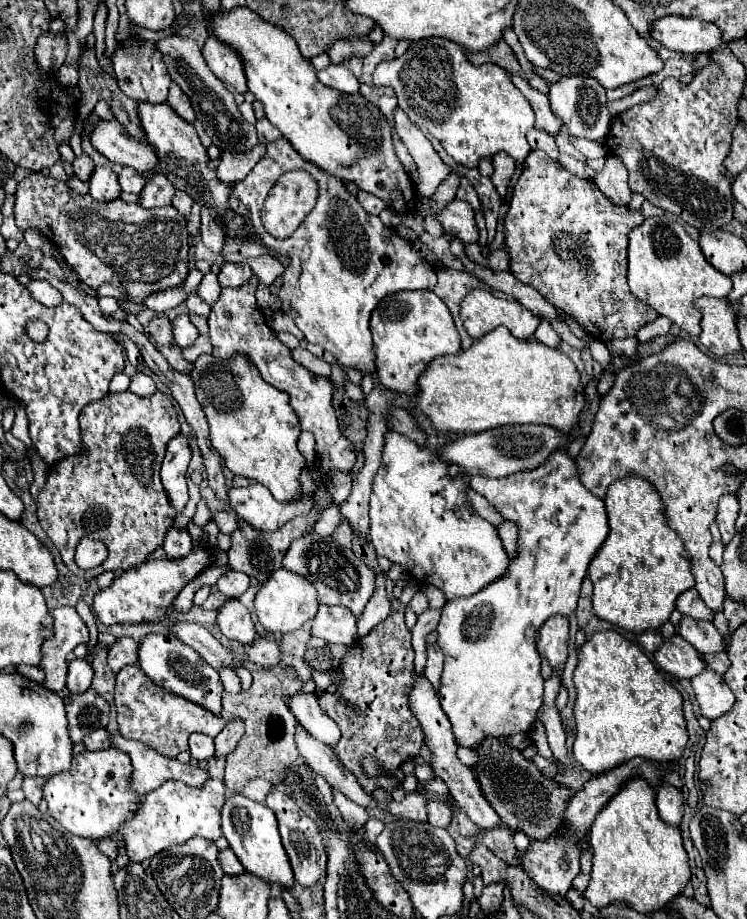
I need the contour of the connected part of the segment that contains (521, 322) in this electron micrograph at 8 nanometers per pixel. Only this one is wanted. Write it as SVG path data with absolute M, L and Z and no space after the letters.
M472 289L460 303L460 319L464 321L464 327L472 339L480 339L488 331L504 325L510 329L510 333L518 339L530 339L540 325L540 319L536 319L526 307L522 307L516 299L498 299L486 289Z

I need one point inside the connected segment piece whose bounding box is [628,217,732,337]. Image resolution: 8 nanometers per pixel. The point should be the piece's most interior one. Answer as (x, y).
(666, 269)

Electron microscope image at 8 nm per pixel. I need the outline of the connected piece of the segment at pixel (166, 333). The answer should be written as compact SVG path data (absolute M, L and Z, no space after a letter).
M158 315L158 317L154 317L154 319L150 321L148 329L150 329L150 337L152 337L158 345L166 345L166 347L170 347L170 345L174 343L172 325L170 325L170 321L168 321L166 315Z

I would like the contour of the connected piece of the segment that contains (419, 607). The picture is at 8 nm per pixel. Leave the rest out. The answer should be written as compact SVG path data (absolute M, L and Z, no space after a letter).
M418 591L418 593L414 595L414 599L412 599L406 607L408 607L408 609L412 609L416 615L420 615L420 613L424 613L424 611L428 609L428 601L426 601L424 593L420 593L420 591Z

